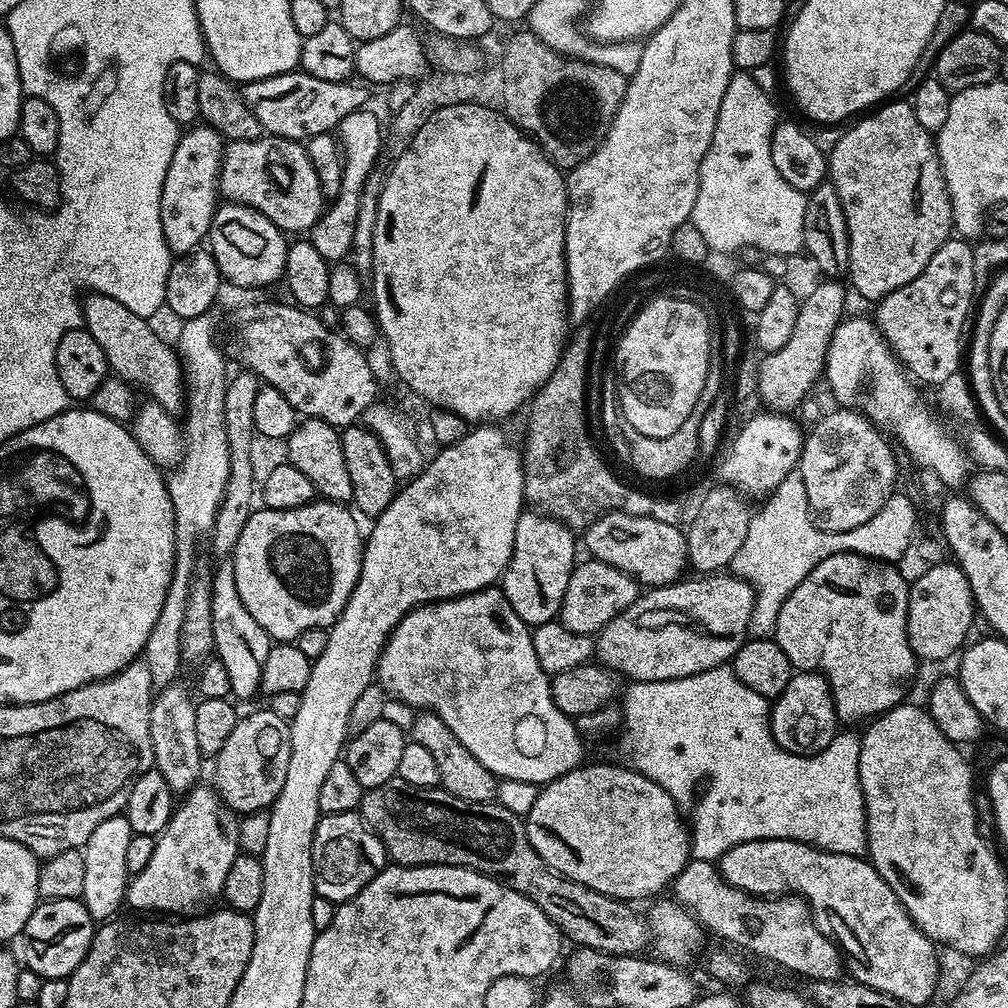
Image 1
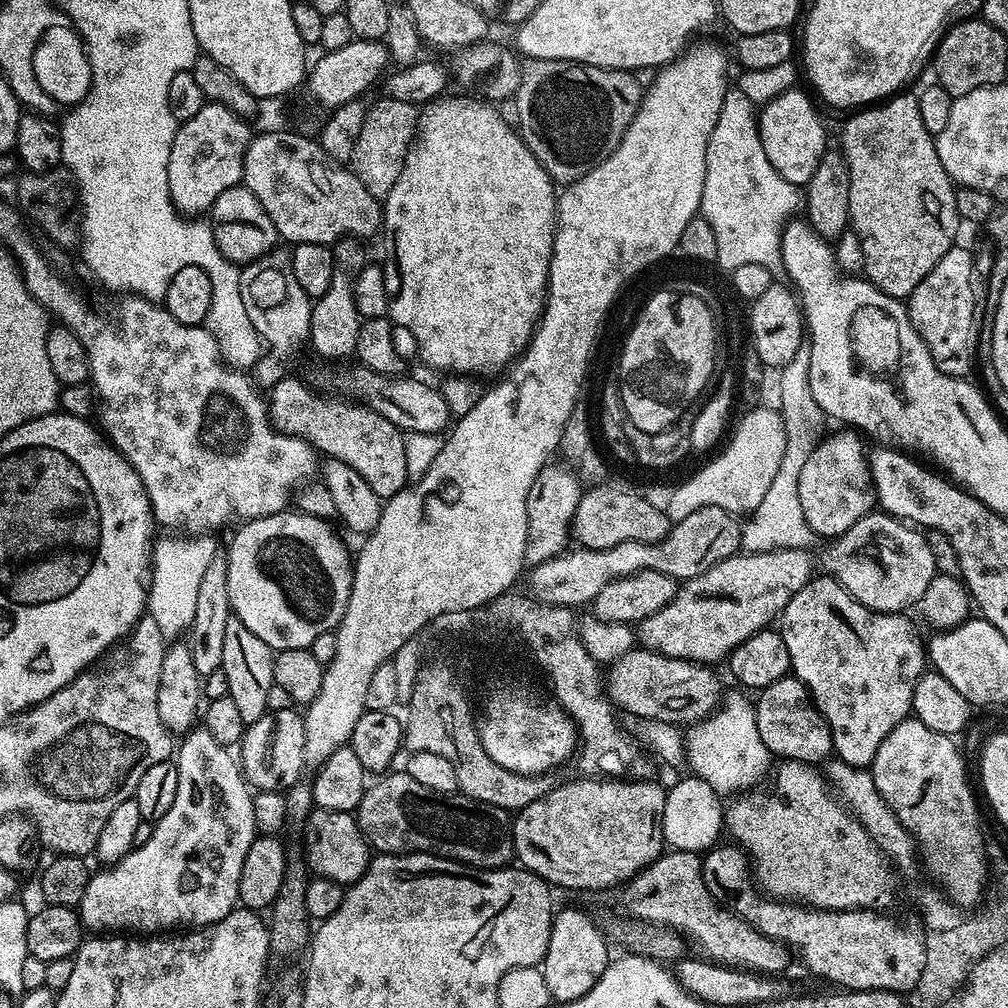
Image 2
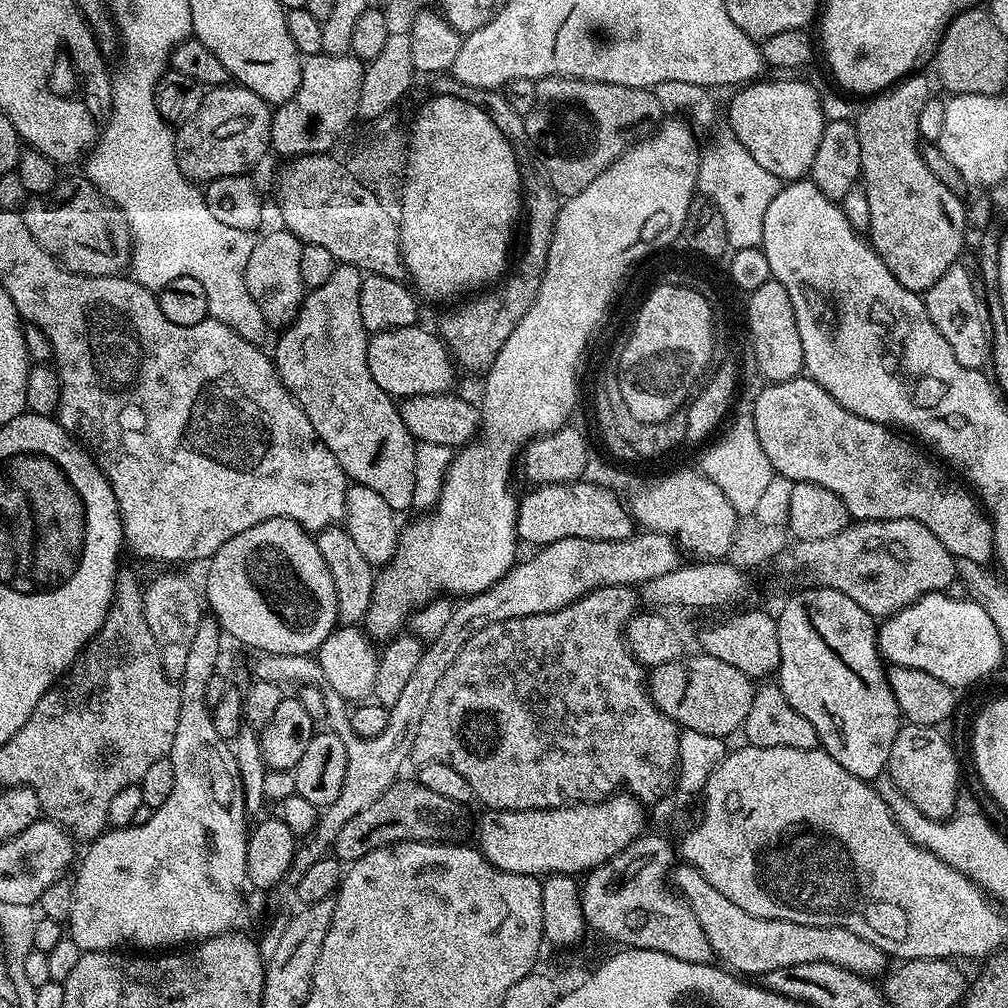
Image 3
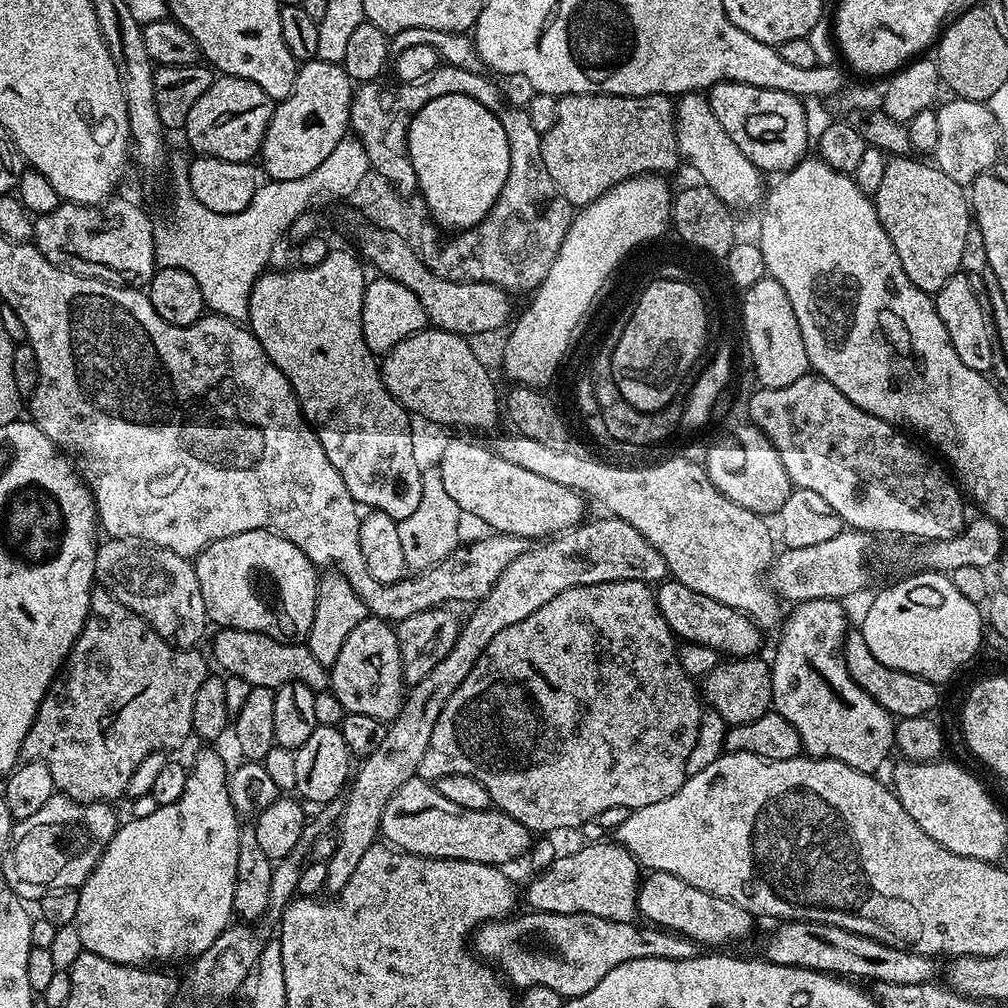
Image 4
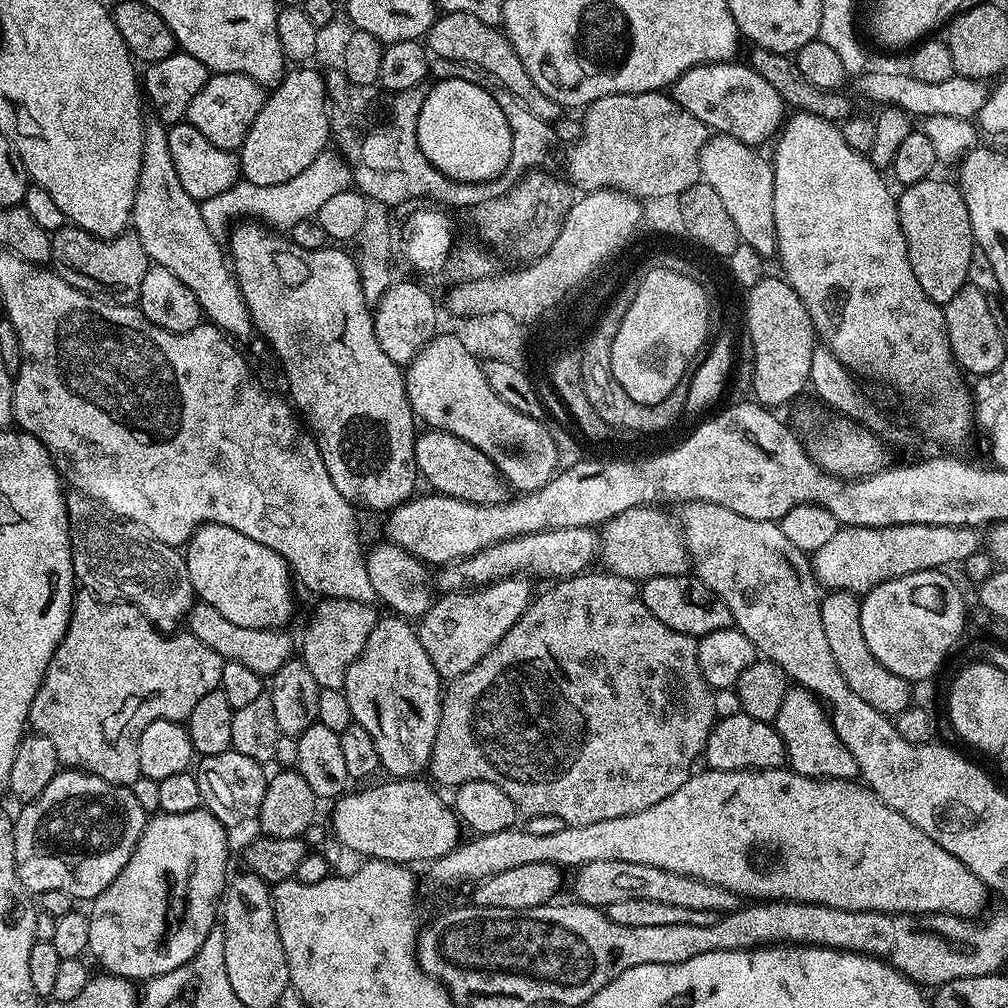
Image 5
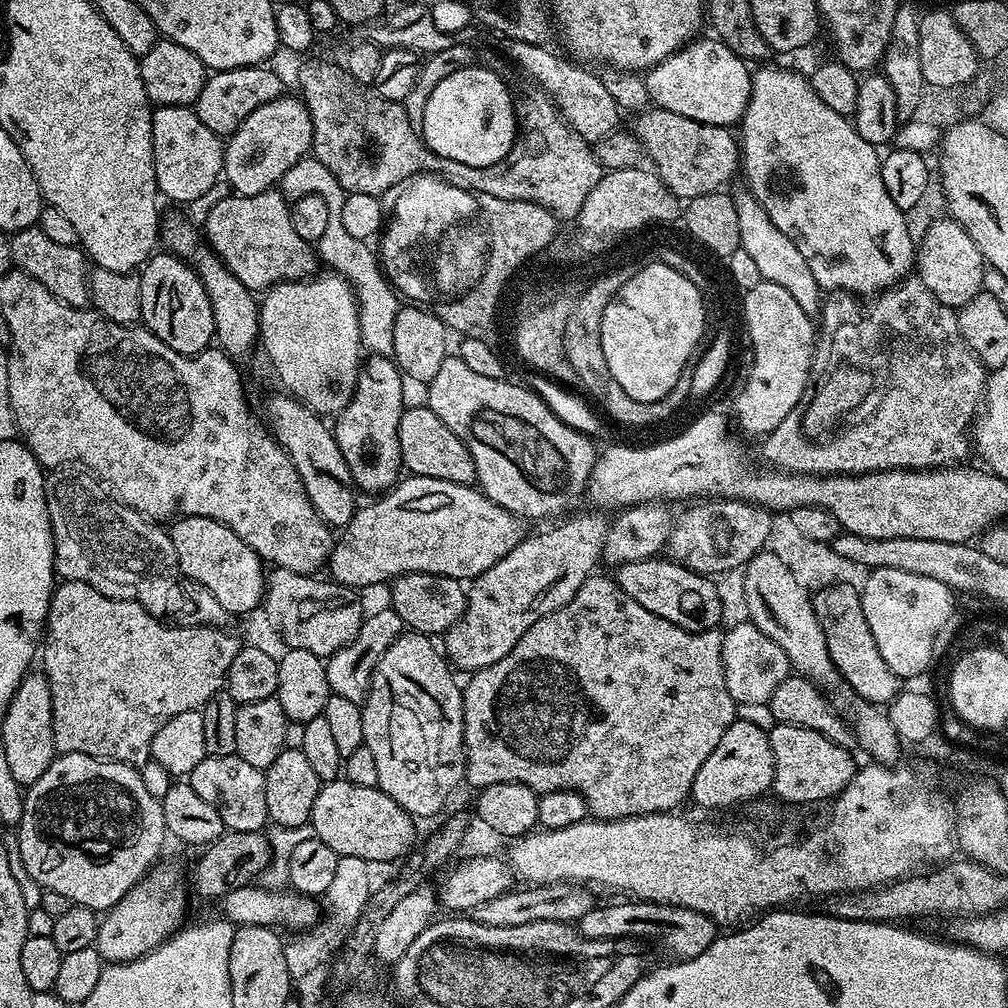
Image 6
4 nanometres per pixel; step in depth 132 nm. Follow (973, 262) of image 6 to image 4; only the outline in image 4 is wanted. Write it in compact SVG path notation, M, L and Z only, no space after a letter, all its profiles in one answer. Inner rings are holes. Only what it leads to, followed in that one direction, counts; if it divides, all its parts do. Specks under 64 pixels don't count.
M911 155L892 156L882 177L882 186L878 186L874 194L874 203L886 234L890 234L890 242L894 242L894 250L898 250L906 278L910 278L918 290L935 294L950 277L961 271L964 247L968 244L968 228L970 232L970 200L965 185L954 182L954 178L942 174L942 170L931 163L923 164L920 160L923 159Z

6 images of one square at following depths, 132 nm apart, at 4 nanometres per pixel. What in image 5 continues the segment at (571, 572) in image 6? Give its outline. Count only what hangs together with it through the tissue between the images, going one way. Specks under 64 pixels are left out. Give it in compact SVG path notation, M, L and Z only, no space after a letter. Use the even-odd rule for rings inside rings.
M511 576L495 580L485 588L449 592L433 599L427 614L419 617L418 631L421 644L440 677L448 682L457 680L466 674L466 670L478 666L485 654L494 650L496 643L512 629L518 618L522 618L532 603L534 591L531 582L524 576Z

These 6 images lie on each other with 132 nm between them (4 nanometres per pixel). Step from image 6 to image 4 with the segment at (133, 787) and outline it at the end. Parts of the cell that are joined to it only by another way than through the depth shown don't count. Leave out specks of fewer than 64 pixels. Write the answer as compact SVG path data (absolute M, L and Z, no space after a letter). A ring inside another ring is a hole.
M53 794L46 802L46 806L42 806L42 810L30 814L30 818L15 821L12 838L6 845L8 853L4 856L4 868L2 868L2 874L10 890L14 890L14 894L25 902L36 902L55 888L79 889L102 858L106 846L114 838L118 819L116 820L116 812L112 808L115 807L108 802L83 804L70 799L69 796Z

